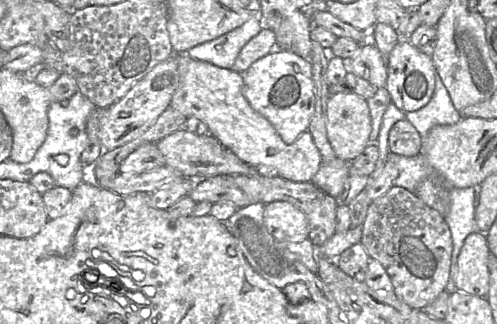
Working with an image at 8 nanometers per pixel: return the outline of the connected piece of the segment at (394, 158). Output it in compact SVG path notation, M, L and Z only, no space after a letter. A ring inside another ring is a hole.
M389 152L387 161L392 161L397 167L398 175L393 182L394 186L401 186L413 193L420 182L437 175L421 152L410 157Z

